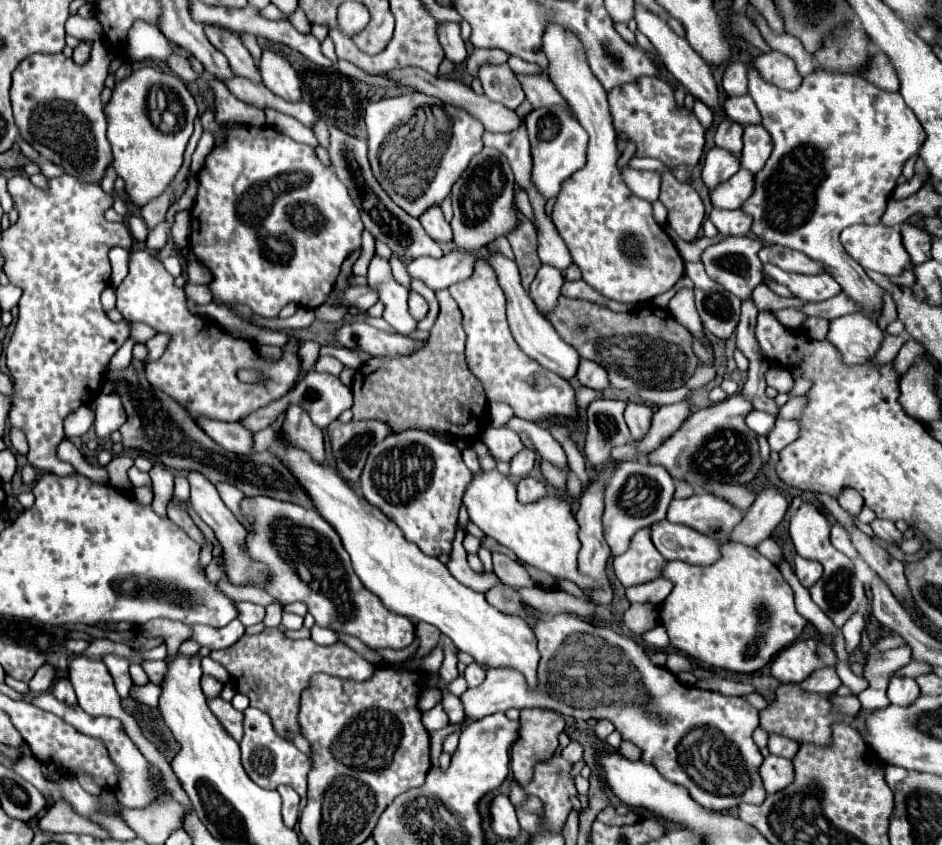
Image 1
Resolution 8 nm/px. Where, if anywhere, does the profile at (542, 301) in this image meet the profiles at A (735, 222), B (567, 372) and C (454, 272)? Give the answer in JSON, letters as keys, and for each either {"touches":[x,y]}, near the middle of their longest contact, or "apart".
{"A":"apart","B":{"touches":[535,304]},"C":"apart"}

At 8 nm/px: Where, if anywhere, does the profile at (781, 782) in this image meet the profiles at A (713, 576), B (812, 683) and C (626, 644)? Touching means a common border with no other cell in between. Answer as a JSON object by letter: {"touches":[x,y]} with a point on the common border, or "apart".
{"A":"apart","B":"apart","C":{"touches":[761,777]}}

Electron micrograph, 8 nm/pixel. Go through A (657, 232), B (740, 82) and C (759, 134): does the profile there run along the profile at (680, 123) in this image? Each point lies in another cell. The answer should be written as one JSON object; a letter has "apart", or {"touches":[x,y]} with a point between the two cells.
{"A":{"touches":[612,123]},"B":"apart","C":"apart"}

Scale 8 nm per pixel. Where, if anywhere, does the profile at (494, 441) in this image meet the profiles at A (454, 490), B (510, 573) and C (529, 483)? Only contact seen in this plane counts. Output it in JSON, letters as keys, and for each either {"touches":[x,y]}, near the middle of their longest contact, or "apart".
{"A":"apart","B":"apart","C":"apart"}

